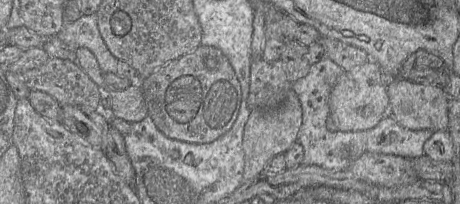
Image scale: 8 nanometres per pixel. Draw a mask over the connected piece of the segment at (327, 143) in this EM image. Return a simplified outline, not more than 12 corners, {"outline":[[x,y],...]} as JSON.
{"outline":[[325,53],[292,83],[303,165],[349,170],[363,153],[414,159],[432,130],[385,116],[331,132],[330,93],[344,73]]}

